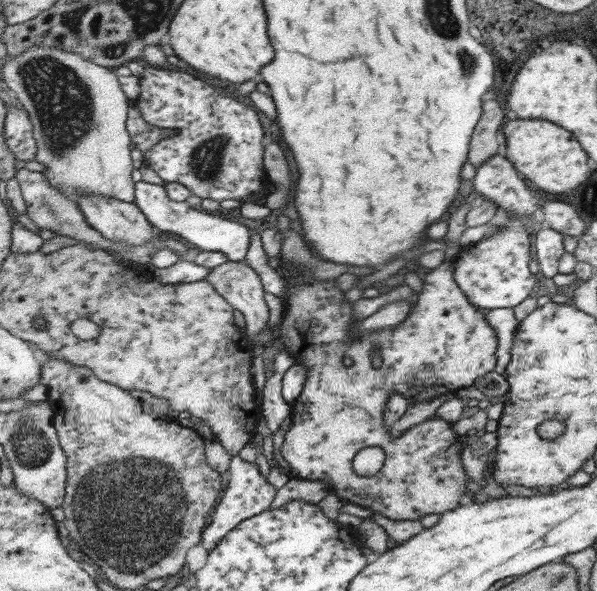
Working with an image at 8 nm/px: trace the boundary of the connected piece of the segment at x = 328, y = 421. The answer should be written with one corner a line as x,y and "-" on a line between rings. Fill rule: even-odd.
445,260
439,265
432,269
427,275
422,284
422,289
417,295
417,301
411,307
410,314
408,318
396,325
394,328
389,328
389,331
383,331
383,329
375,330
374,332
364,332
363,330
358,330
356,325
358,325
358,320
353,318
353,302
347,303
345,301
345,292
341,291
337,287
337,281
327,280
320,281
315,280
309,273
305,273
295,265
295,263
289,263
282,261
282,278
286,284
286,294
284,295
283,301
283,317
278,325
276,325
276,330
272,330
268,327
263,330
255,339
254,343
259,344
265,348
269,345
273,339
281,339
283,344
285,344
286,351
295,356
296,362
303,362
307,368
309,368
309,375
307,375
307,383
305,383
305,393
302,393
293,403
292,403
292,426
285,434
285,440
282,444
281,454
293,473
292,477
295,479
312,480
312,481
323,481
327,484
328,490
335,493
342,500
347,501
347,503
356,503
360,506
367,507
373,512
382,513
384,516
390,517
394,520
420,520
424,515
429,515
432,513
442,514
452,509
458,508
461,504
470,502
471,493
467,491
467,483
470,482
465,475
465,467
463,467
463,461
461,461
461,439
459,435
453,434
453,422
447,422
437,418
435,416
426,419
425,421
413,426
413,428
404,432
401,436
397,438
389,437
389,429
383,425
383,415
385,415
385,409
388,409
387,403
391,399
392,393
402,393
405,398
410,401
410,404
423,403
423,401
431,401
434,397
439,397
440,395
445,395
446,393
457,393
462,388
469,388
473,386
475,379
481,377
481,375
486,375
492,372
496,367
495,350
497,349
497,337
495,336
495,331
488,324
486,317
483,313
476,311
476,307
471,303
470,299
465,297
465,292
459,289
459,285
454,280
454,260
-
374,350
377,351
378,357
383,361
383,367
375,369
373,367
373,355
-
365,447
383,447
387,451
387,461
383,465
383,469
380,469
373,477
363,477
359,475
355,468
353,467
355,455
365,449

